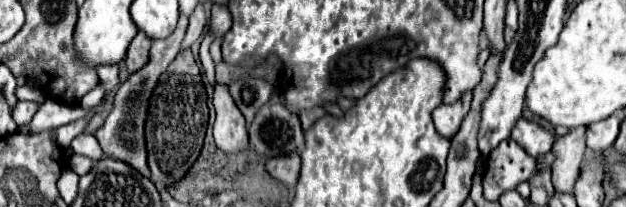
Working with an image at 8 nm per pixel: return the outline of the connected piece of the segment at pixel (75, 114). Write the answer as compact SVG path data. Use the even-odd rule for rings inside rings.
M47 101L39 107L39 111L35 113L33 121L25 127L21 127L19 131L43 131L43 129L57 129L61 125L67 125L71 121L83 119L91 109L83 109L83 107L65 107L59 105L55 101Z

